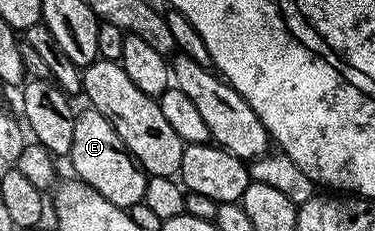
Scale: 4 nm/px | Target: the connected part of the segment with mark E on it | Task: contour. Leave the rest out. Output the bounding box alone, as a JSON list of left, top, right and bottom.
[67,108,150,208]

